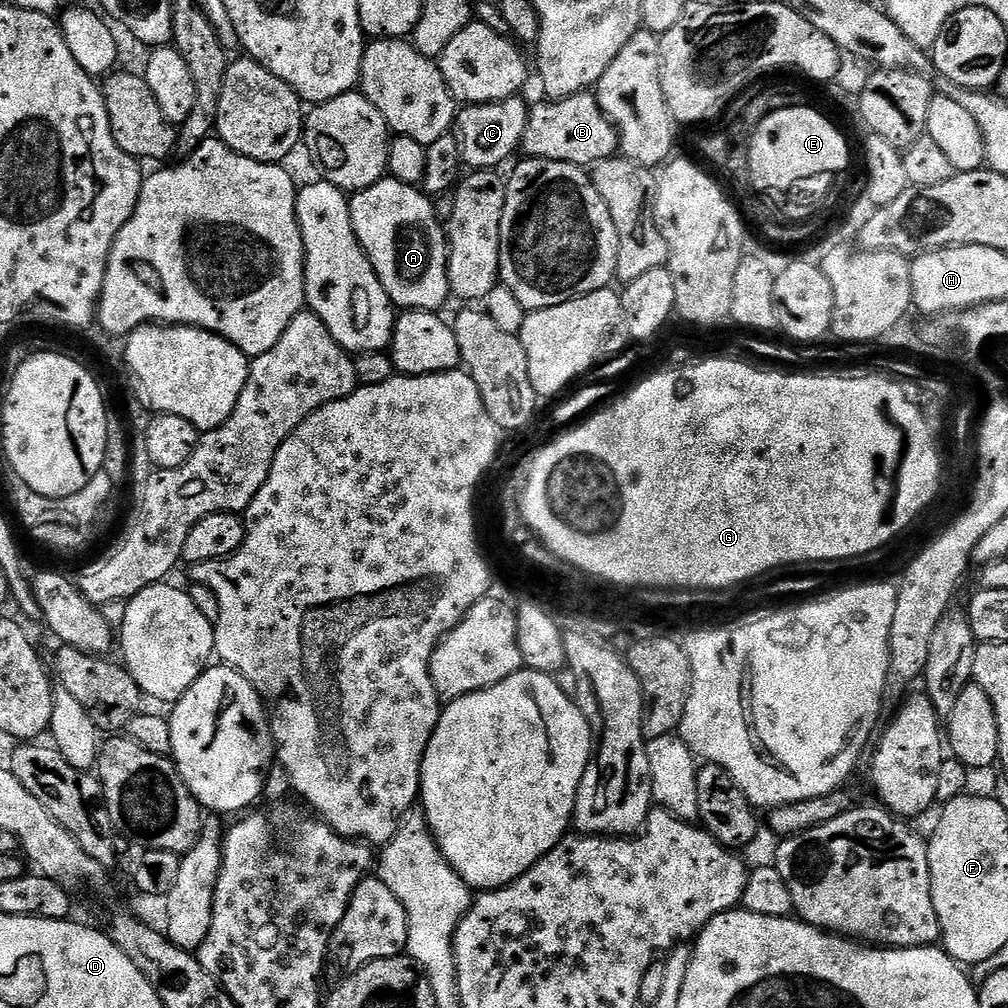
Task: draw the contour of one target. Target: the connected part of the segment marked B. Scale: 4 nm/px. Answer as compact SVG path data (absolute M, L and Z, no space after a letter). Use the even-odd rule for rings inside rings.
M591 91L579 92L565 100L548 100L543 103L533 103L528 113L528 129L522 145L525 157L595 166L617 155L620 135L616 133L616 125L604 117L604 111Z

